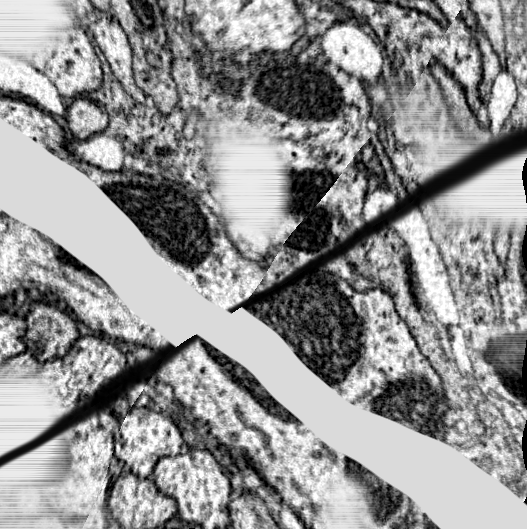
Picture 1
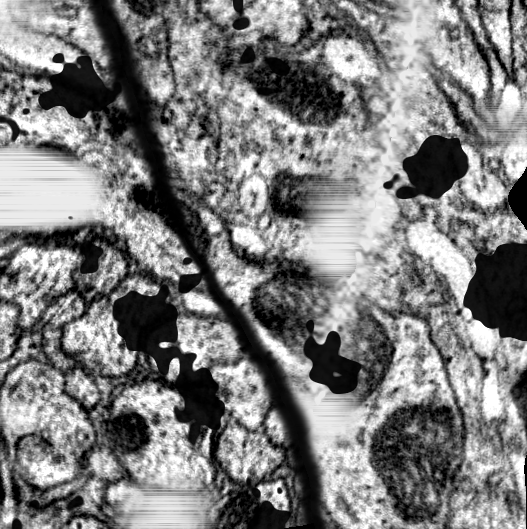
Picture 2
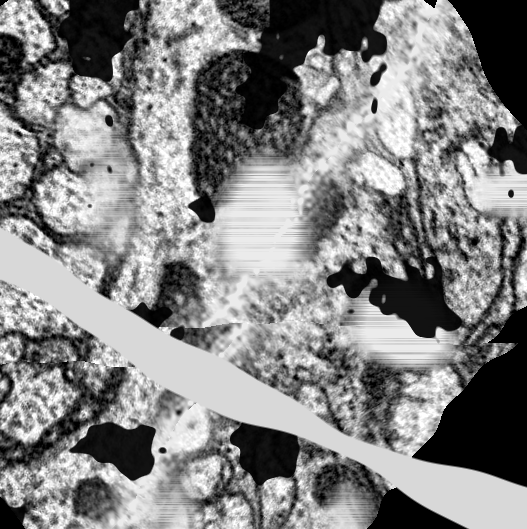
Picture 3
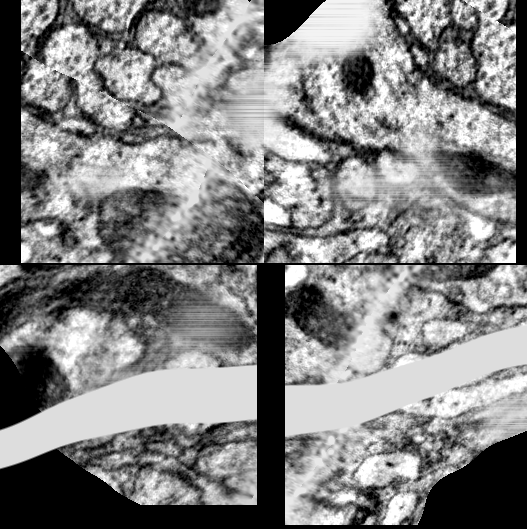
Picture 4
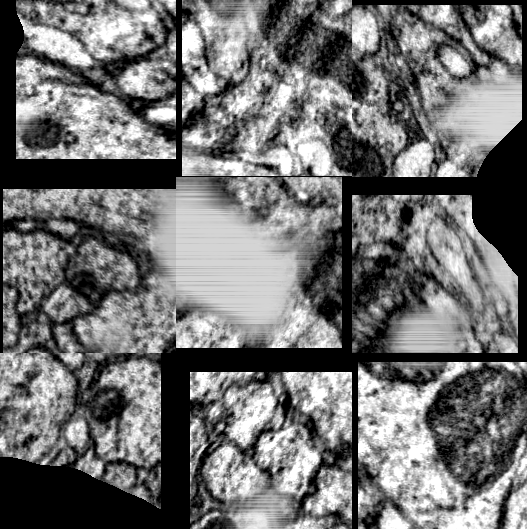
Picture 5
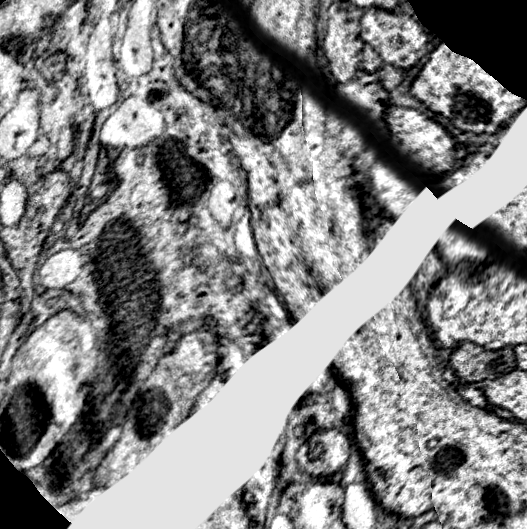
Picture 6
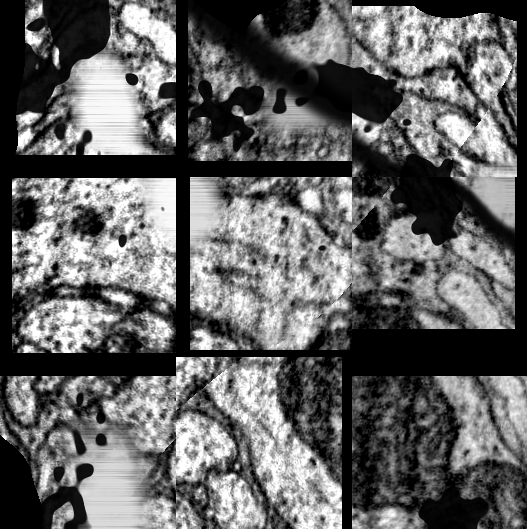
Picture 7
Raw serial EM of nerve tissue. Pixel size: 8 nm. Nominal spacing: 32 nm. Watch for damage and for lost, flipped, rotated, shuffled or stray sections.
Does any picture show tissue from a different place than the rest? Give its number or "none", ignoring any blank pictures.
none

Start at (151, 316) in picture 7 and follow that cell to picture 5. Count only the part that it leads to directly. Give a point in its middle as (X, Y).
(103, 266)

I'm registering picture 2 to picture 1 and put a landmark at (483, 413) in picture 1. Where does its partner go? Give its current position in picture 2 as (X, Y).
(493, 468)

